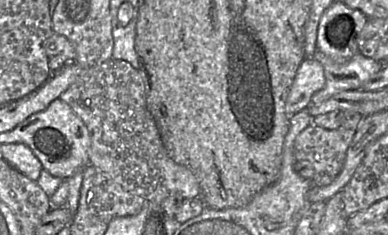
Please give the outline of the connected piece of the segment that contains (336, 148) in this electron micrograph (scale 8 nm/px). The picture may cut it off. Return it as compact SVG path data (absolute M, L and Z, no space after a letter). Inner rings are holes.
M310 123L294 141L296 161L308 161L314 169L312 186L327 186L341 172L355 130L325 129Z

